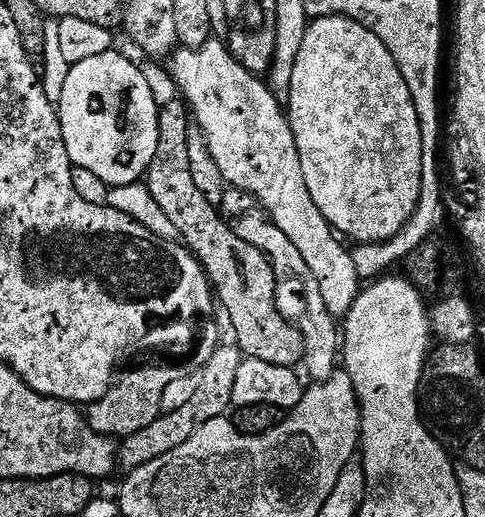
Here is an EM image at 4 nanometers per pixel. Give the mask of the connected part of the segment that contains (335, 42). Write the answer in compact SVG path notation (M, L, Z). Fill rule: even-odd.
M332 16L316 18L310 23L305 32L305 40L301 44L301 52L297 55L297 64L293 64L293 84L289 99L289 121L291 131L297 144L297 152L301 156L301 172L305 172L305 188L309 188L309 196L313 196L313 204L321 208L321 216L344 239L356 238L359 244L369 242L388 242L397 232L405 228L405 224L413 216L419 203L423 187L423 137L421 124L417 116L417 108L413 104L413 96L405 84L405 76L397 68L389 48L385 48L382 40L368 26L355 22L352 18Z

